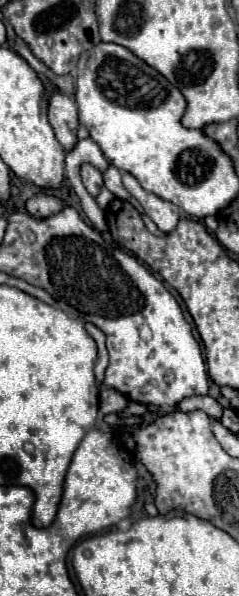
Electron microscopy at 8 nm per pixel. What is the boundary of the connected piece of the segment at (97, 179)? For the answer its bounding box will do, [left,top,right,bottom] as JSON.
[81,163,103,197]

